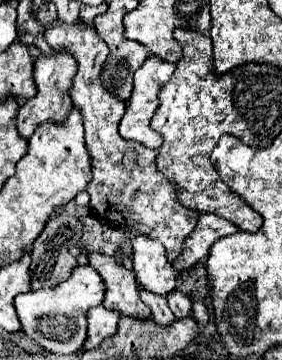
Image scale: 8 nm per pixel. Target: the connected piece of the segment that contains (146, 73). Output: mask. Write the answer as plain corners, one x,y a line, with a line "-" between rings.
151,55
151,57
141,65
141,69
137,69
133,93
131,93
129,103
127,103
127,111
125,111
125,115
123,115
121,123
119,123
119,133
121,133
123,139
139,141
139,143
143,143
143,145
147,145
147,147
151,147
151,149
159,149
159,147
161,147
161,143
163,143
161,133
153,131
151,125
149,125
149,121
151,121
151,117
153,117
153,113
155,113
155,109
157,109
157,105
159,105
157,93
159,93
161,85
165,85
165,83
171,79
173,71
175,71
175,63
163,61
161,57
155,57
155,55

